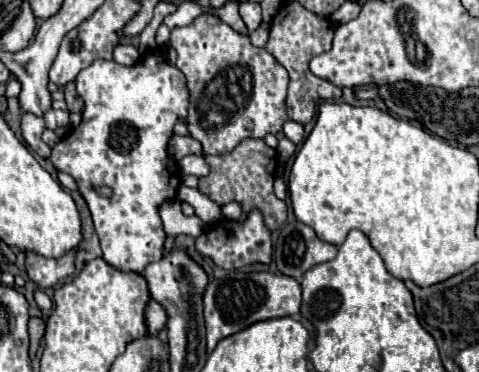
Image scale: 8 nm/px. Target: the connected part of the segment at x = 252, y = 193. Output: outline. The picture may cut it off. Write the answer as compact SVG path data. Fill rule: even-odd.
M248 138L242 140L232 152L222 154L222 156L204 156L208 166L210 166L210 174L200 178L200 186L198 190L202 194L206 194L210 200L214 200L216 204L224 206L230 202L238 202L242 208L242 216L240 216L240 224L246 220L248 212L258 210L262 214L262 220L266 224L268 230L278 230L284 220L286 220L286 202L276 198L274 194L274 172L276 172L276 152L272 148L268 148L264 144L264 140L256 140L256 138Z

